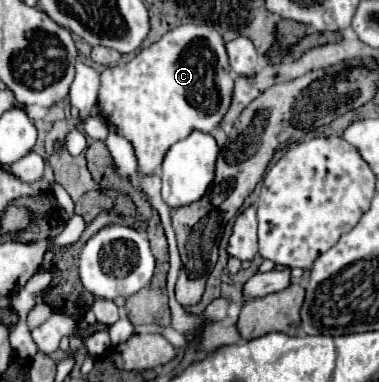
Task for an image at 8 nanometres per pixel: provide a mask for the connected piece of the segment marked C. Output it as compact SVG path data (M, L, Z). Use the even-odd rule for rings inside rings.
M189 23L171 29L157 43L153 43L147 49L141 49L129 63L107 67L101 73L99 107L103 111L105 121L113 123L119 129L119 133L133 143L139 161L139 173L147 175L157 169L157 165L163 161L165 151L173 143L185 139L193 129L205 133L213 131L231 103L231 91L233 79L229 75L223 37L209 25Z

